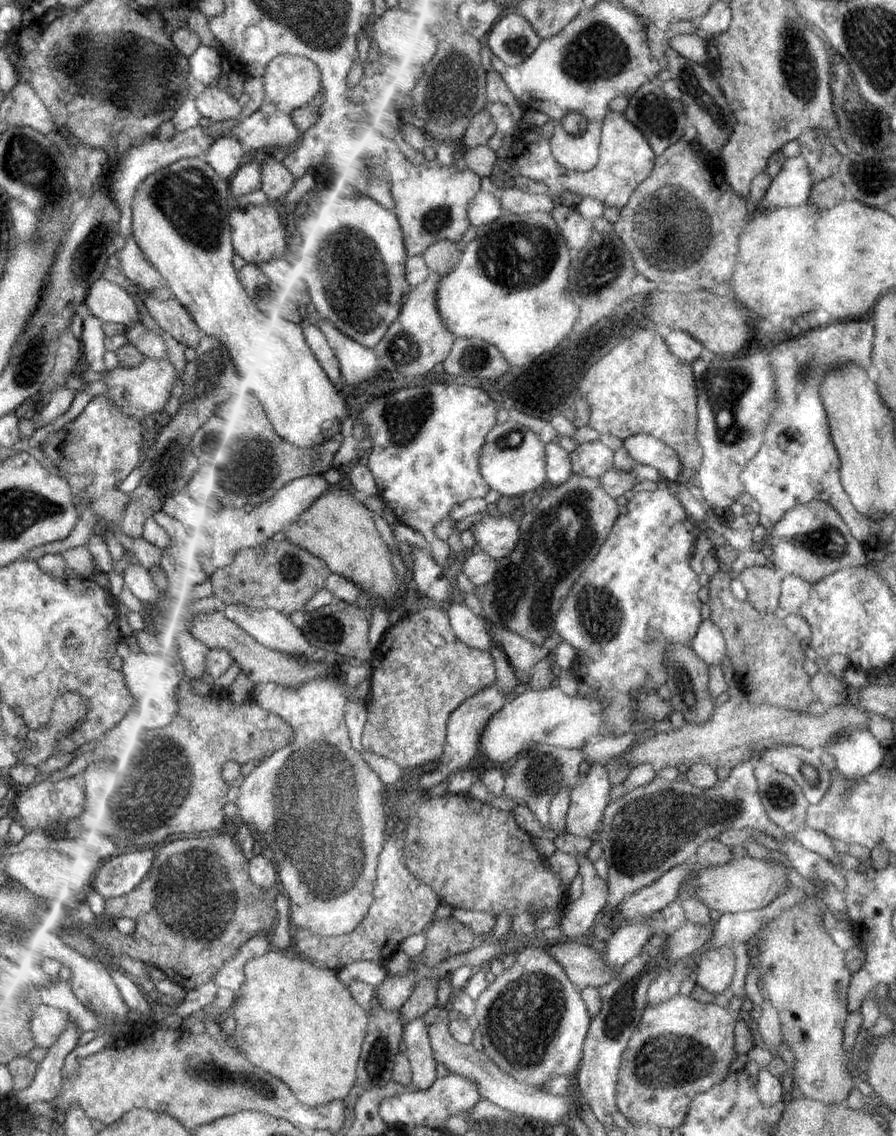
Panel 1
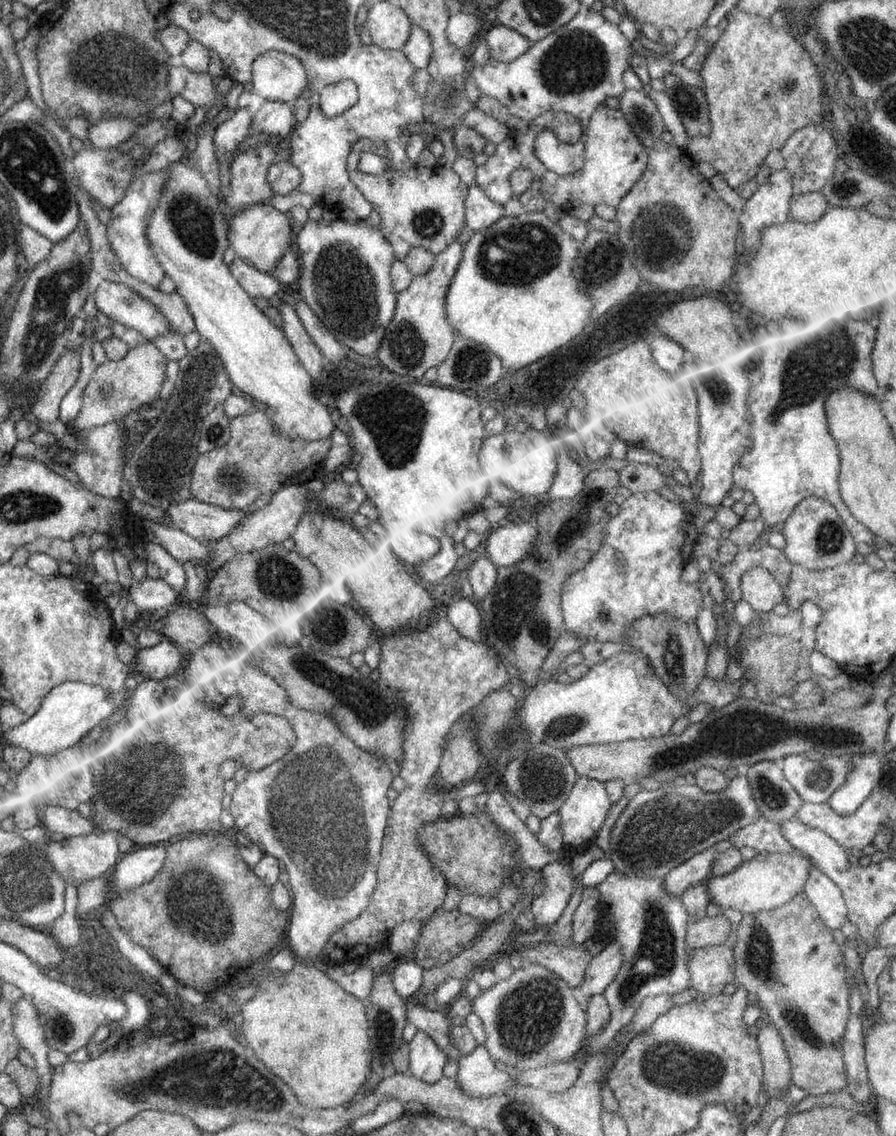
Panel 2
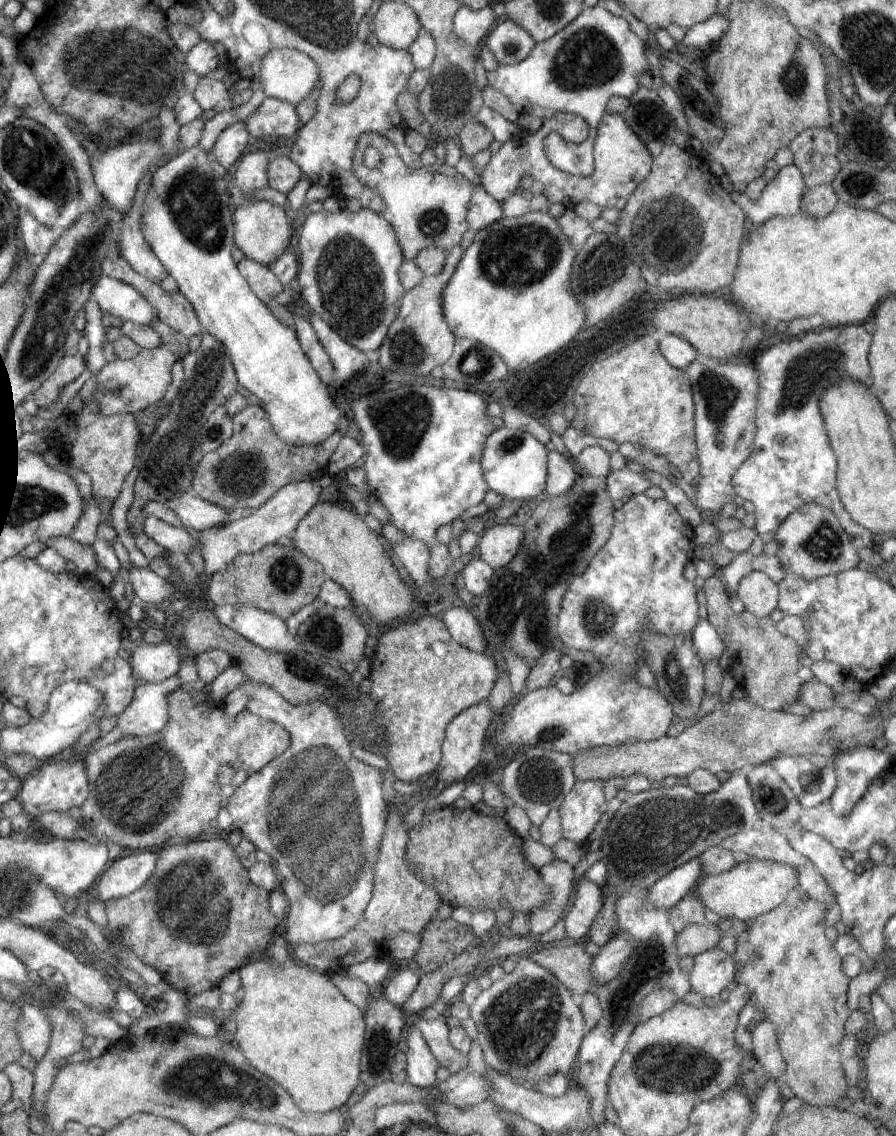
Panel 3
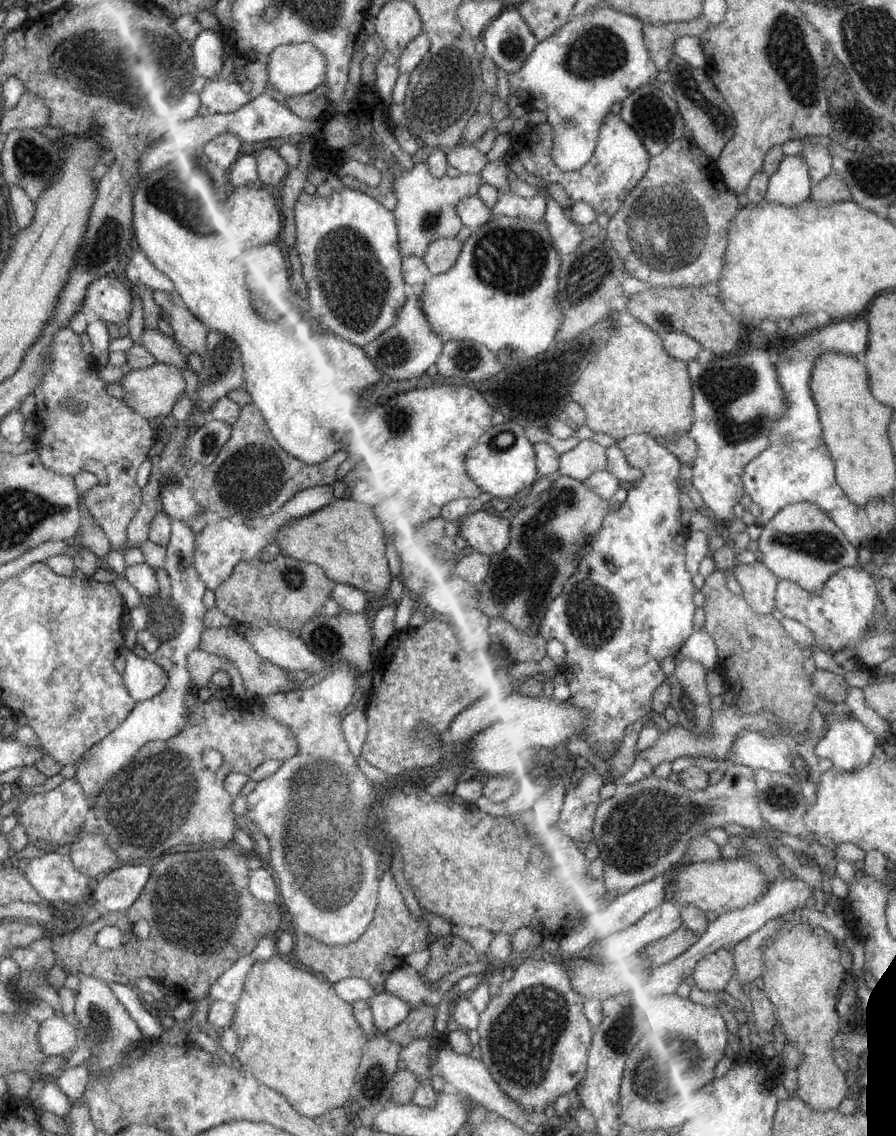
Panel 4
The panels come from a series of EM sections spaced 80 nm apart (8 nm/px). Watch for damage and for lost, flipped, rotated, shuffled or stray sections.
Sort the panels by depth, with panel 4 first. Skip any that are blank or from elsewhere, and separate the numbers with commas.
4, 1, 3, 2

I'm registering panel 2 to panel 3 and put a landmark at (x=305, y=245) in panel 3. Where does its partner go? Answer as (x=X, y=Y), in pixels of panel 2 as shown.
(x=300, y=248)

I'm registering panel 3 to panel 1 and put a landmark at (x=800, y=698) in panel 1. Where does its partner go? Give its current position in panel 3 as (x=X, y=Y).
(x=798, y=704)

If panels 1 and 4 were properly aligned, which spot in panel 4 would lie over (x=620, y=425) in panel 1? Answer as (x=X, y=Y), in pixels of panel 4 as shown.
(x=615, y=425)

